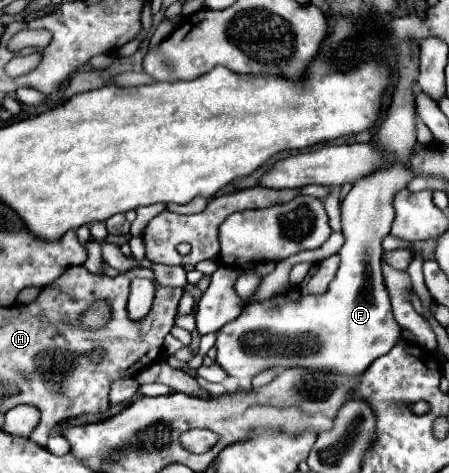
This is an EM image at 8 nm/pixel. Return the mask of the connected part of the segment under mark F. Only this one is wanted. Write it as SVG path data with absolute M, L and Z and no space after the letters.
M406 40L406 48L398 52L398 72L400 72L400 82L396 84L394 98L390 102L390 108L380 124L380 128L374 134L374 142L378 146L384 146L384 150L392 150L392 156L396 158L392 166L386 166L384 170L376 170L376 174L370 174L368 178L360 178L348 192L348 196L342 202L342 232L346 236L346 242L340 250L340 268L336 278L332 280L328 292L324 296L302 296L300 302L288 302L286 294L262 300L262 302L248 302L242 308L242 314L228 322L224 328L218 332L216 348L218 348L218 358L216 362L234 378L238 378L240 388L248 390L252 378L272 366L304 366L310 370L332 370L348 376L358 376L362 374L370 362L374 362L378 356L384 356L400 338L400 326L396 324L392 316L392 306L390 306L390 296L384 284L382 268L380 268L380 256L382 256L382 238L390 232L392 218L394 218L394 206L392 198L396 192L406 188L406 184L414 178L410 168L406 166L414 144L416 144L416 112L414 112L414 96L412 96L412 86L414 78L418 74L418 58L416 54L412 56L412 48Z

